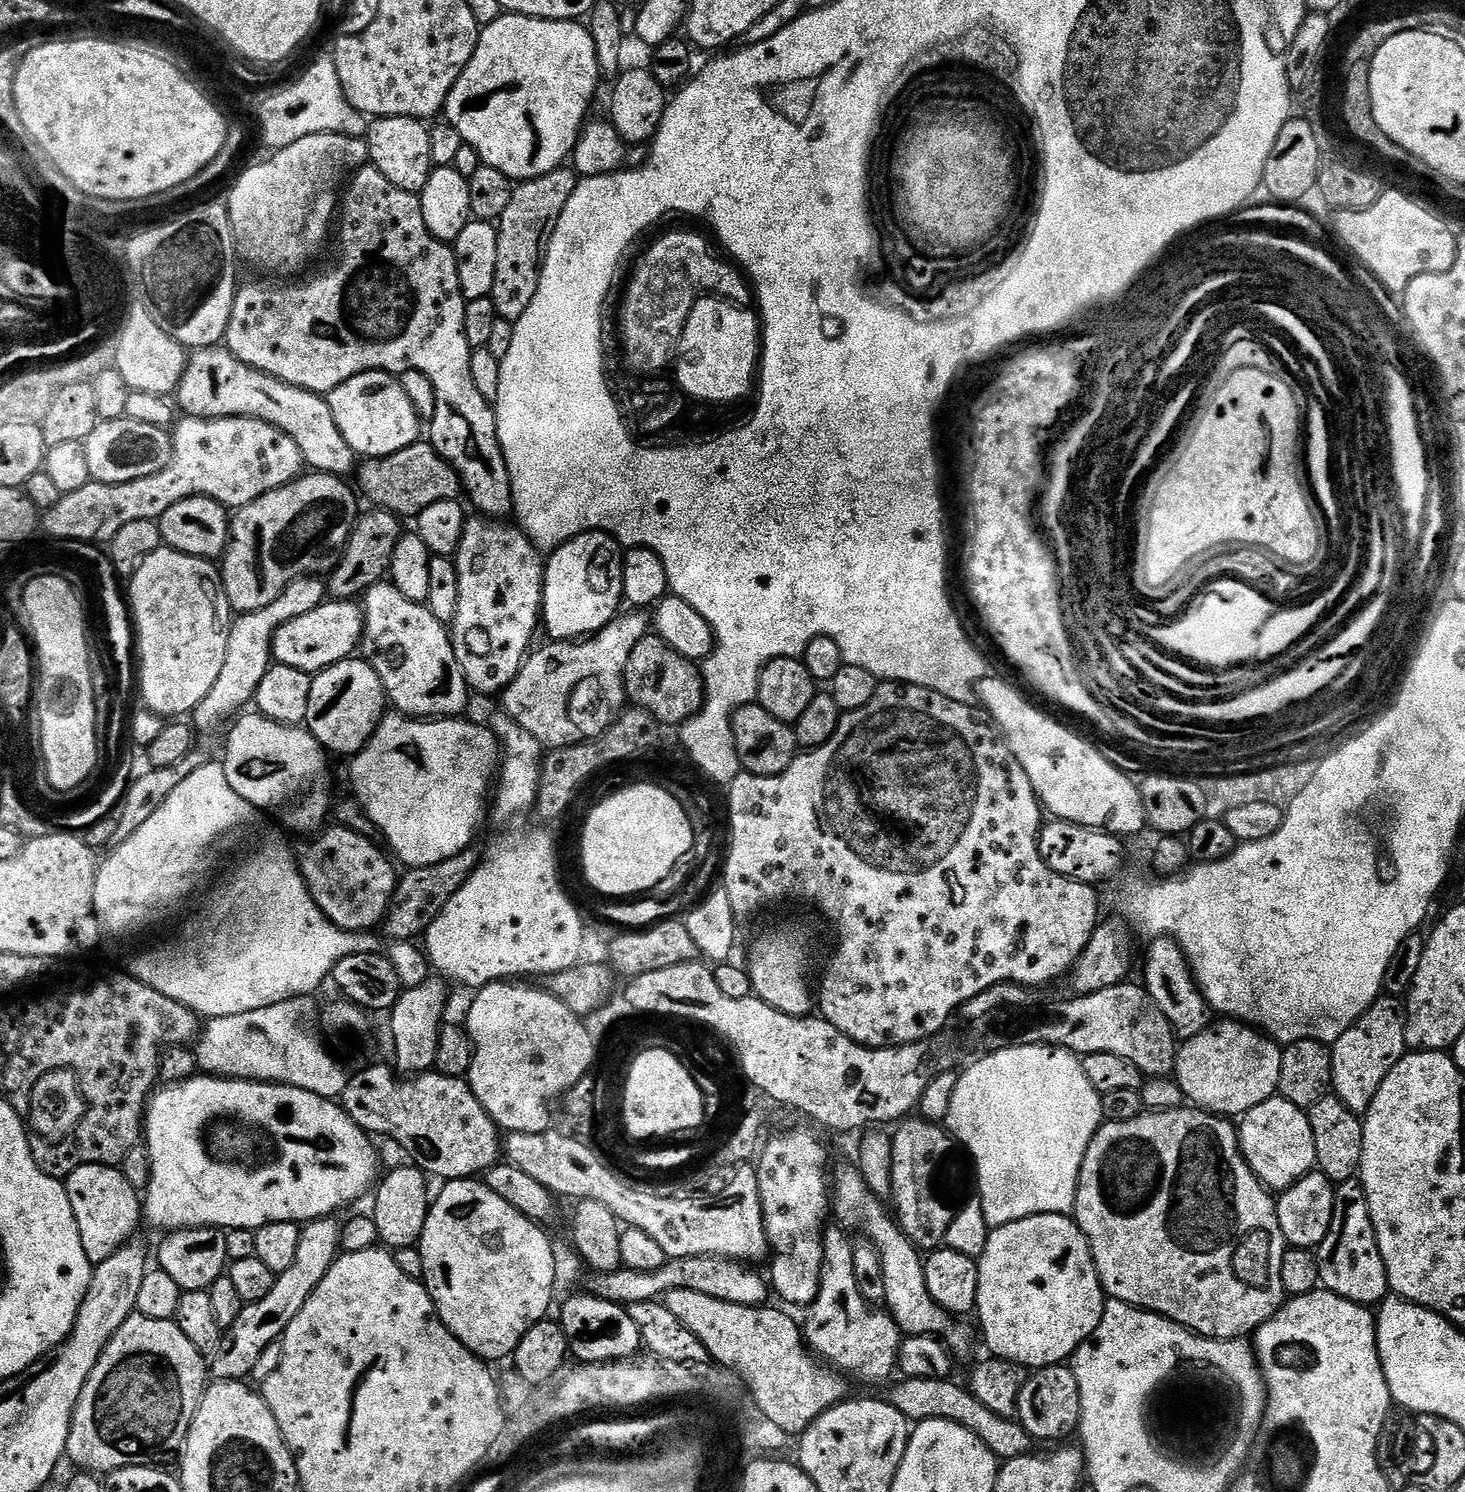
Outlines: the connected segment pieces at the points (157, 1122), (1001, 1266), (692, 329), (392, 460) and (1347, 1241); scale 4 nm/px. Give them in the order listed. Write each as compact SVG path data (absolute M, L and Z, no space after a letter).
M197 1074L192 1077L191 1080L183 1080L177 1084L164 1084L159 1090L153 1091L152 1099L148 1102L148 1111L144 1114L144 1122L142 1125L142 1140L146 1145L149 1160L149 1184L146 1191L142 1196L142 1216L152 1228L164 1228L165 1233L178 1232L182 1228L218 1228L221 1230L231 1230L231 1229L258 1229L267 1224L273 1224L274 1222L294 1222L298 1225L305 1225L314 1220L322 1220L325 1218L335 1217L337 1214L335 1212L340 1212L343 1210L347 1204L352 1204L355 1200L360 1200L364 1195L371 1193L373 1189L377 1187L378 1181L381 1179L382 1171L380 1172L380 1156L376 1153L376 1148L372 1145L374 1142L373 1137L367 1132L356 1125L351 1118L347 1116L343 1108L335 1099L328 1099L326 1097L319 1097L316 1094L310 1093L309 1090L296 1089L294 1086L282 1085L282 1084L270 1084L270 1083L260 1083L258 1081L248 1081L248 1080L230 1080L221 1079L218 1076L209 1076L203 1074Z
M1038 1214L1030 1218L1015 1220L1001 1228L991 1229L986 1242L986 1250L978 1257L978 1263L978 1288L974 1316L980 1319L980 1332L984 1335L984 1344L992 1351L989 1353L995 1359L1020 1364L1027 1370L1048 1368L1052 1364L1064 1364L1072 1353L1079 1348L1083 1340L1089 1340L1094 1334L1094 1330L1100 1325L1100 1319L1104 1313L1104 1305L1106 1303L1106 1293L1096 1273L1088 1239L1082 1234L1082 1230L1076 1225L1076 1221L1071 1215Z
M707 296L689 307L690 312L684 318L683 334L674 361L677 387L688 396L711 404L737 403L746 398L744 396L754 386L762 348L757 313L753 309L746 310L726 301L721 297Z
M417 442L406 446L406 450L398 450L398 454L365 459L355 476L359 495L372 503L369 505L401 518L418 517L426 506L434 506L434 502L460 500L462 496L460 475L434 450L431 442Z
M1353 1178L1336 1185L1334 1218L1330 1230L1315 1253L1320 1268L1320 1282L1327 1291L1338 1294L1355 1304L1376 1306L1389 1295L1388 1275L1378 1250L1378 1238L1370 1218L1364 1188L1359 1179Z

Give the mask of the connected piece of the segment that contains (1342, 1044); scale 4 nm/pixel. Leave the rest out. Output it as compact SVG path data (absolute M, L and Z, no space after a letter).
M1392 998L1376 1000L1356 1019L1354 1026L1331 1045L1331 1091L1354 1113L1367 1113L1374 1094L1378 1094L1382 1082L1386 1082L1386 1074L1406 1055L1404 1012L1401 1005L1399 1008L1396 1004L1399 1003Z

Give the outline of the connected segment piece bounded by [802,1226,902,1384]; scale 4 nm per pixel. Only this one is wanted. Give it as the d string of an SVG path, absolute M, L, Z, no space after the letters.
M840 1226L829 1227L824 1232L824 1265L821 1270L821 1288L818 1290L816 1300L807 1309L808 1317L802 1320L802 1335L804 1343L821 1361L827 1362L833 1369L847 1374L853 1381L856 1379L861 1380L864 1384L884 1384L892 1375L894 1377L897 1375L896 1359L902 1333L892 1323L892 1318L887 1311L873 1310L862 1298L858 1290L858 1282L854 1282L854 1258L852 1257L854 1244L853 1241L848 1241L847 1235L849 1236L849 1233Z

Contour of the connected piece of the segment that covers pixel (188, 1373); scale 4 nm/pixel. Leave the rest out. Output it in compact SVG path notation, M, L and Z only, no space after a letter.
M133 1312L122 1326L118 1326L118 1334L110 1338L106 1350L102 1350L98 1358L98 1366L94 1366L86 1378L78 1406L72 1411L67 1459L72 1459L80 1467L77 1469L85 1473L107 1474L119 1468L147 1468L171 1452L179 1453L188 1437L194 1414L200 1409L200 1400L209 1380L206 1357L186 1334L182 1334L175 1320L146 1318L141 1312Z

